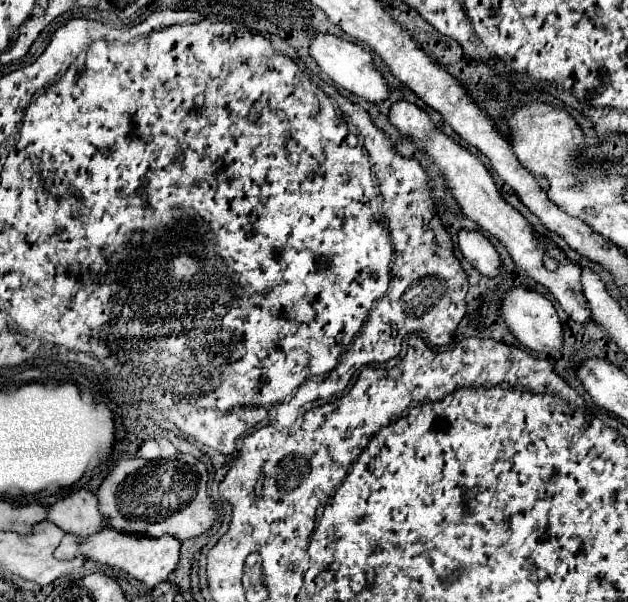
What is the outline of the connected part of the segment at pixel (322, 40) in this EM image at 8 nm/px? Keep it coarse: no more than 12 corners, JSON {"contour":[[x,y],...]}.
{"contour":[[313,31],[309,55],[345,91],[381,103],[383,75],[361,45]]}

